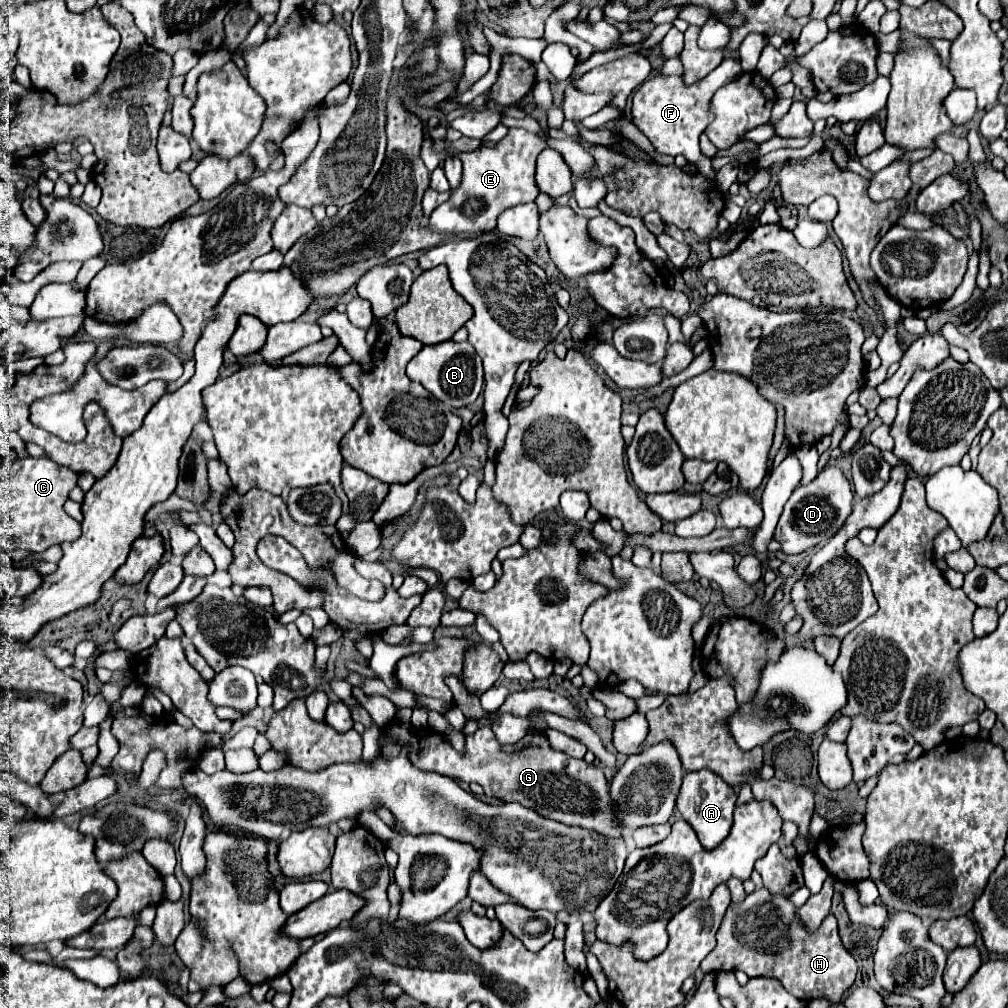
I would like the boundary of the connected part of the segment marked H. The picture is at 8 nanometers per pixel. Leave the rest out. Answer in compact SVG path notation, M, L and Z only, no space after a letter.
M756 889L752 895L746 895L744 903L730 907L722 919L722 925L716 933L716 941L718 945L714 947L714 951L702 961L702 969L704 973L710 971L744 971L748 977L756 977L756 975L766 975L766 977L776 977L782 981L782 985L786 987L786 991L790 995L794 995L800 1001L812 1001L812 999L828 999L834 1005L842 999L844 991L854 983L856 979L856 961L854 957L844 949L840 937L838 937L838 927L836 927L836 919L834 915L828 915L824 919L824 923L818 927L818 931L814 931L812 935L804 935L804 931L800 931L800 923L796 923L796 917L792 915L792 911L796 911L792 907L792 903L788 903L788 899L784 899L782 895L768 895L768 891Z

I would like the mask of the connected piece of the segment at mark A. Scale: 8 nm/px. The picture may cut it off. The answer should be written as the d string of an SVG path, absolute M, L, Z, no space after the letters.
M700 769L694 773L686 773L682 779L682 787L678 791L676 809L684 821L692 825L700 843L706 849L714 849L732 827L732 811L736 805L736 793L730 785L726 785L718 775L708 769Z

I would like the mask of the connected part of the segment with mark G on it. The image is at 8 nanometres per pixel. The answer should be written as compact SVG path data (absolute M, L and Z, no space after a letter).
M392 721L382 733L388 733L390 737L382 749L382 755L398 755L400 747L406 743L410 745L410 761L424 771L436 771L464 783L480 783L488 797L496 797L500 801L518 801L520 805L566 825L578 825L606 837L624 837L624 827L618 823L618 813L612 807L610 785L604 777L604 771L596 765L588 765L582 759L552 751L542 731L528 733L524 739L520 739L520 743L500 747L492 735L492 729L484 727L466 737L464 755L454 751L446 737L434 731L414 731L412 725Z

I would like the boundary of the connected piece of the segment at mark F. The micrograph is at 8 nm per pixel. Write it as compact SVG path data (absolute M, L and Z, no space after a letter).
M726 57L712 73L708 73L704 79L692 85L686 85L684 79L678 75L662 75L662 73L652 75L650 79L646 79L634 89L632 107L630 107L632 123L650 139L656 153L672 155L672 157L684 155L690 163L698 167L698 171L708 181L716 181L716 173L710 165L710 159L700 153L698 137L714 121L712 103L710 103L712 95L716 93L718 87L722 87L724 83L730 83L740 73L742 73L740 63L734 57Z

